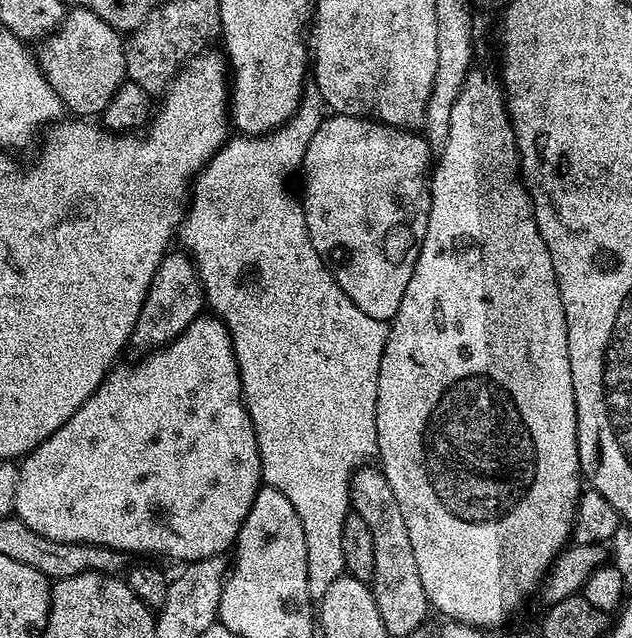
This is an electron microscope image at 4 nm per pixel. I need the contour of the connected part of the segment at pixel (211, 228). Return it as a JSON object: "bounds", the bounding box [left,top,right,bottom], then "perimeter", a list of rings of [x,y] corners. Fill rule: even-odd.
{"bounds":[177,87,388,599],"perimeter":[[[314,87],[304,88],[303,100],[299,103],[299,110],[295,112],[295,116],[287,124],[282,125],[279,129],[274,129],[272,133],[264,133],[262,135],[235,135],[219,148],[215,154],[207,160],[207,164],[199,170],[194,182],[193,188],[189,193],[189,204],[186,206],[183,215],[183,224],[177,230],[178,240],[183,240],[182,248],[186,250],[192,261],[195,263],[195,270],[199,272],[199,281],[203,285],[203,296],[205,305],[208,310],[219,320],[225,323],[225,327],[231,336],[233,343],[233,351],[237,359],[237,367],[241,375],[241,387],[243,388],[243,402],[249,411],[249,419],[253,423],[253,431],[257,435],[257,447],[261,455],[261,467],[263,468],[263,481],[274,487],[277,491],[281,491],[281,495],[285,495],[285,499],[289,499],[289,503],[293,503],[293,511],[297,511],[297,519],[301,519],[301,528],[305,530],[305,555],[307,556],[307,590],[312,599],[318,599],[325,595],[325,591],[329,591],[329,587],[333,587],[333,583],[337,583],[337,579],[344,576],[345,573],[345,554],[341,548],[341,531],[345,527],[345,519],[347,514],[352,512],[351,503],[351,475],[356,469],[362,469],[368,464],[367,461],[376,456],[379,452],[377,447],[377,375],[381,371],[381,355],[385,351],[385,343],[387,342],[388,322],[378,321],[369,315],[365,315],[365,311],[361,311],[357,307],[357,303],[353,303],[353,299],[349,299],[349,295],[345,295],[345,291],[341,291],[341,287],[337,283],[337,279],[333,279],[333,275],[327,270],[327,265],[317,255],[317,251],[313,247],[313,239],[309,239],[309,227],[305,223],[305,211],[303,210],[302,200],[291,190],[291,176],[300,172],[303,160],[305,159],[305,151],[309,151],[309,139],[313,139],[313,135],[317,135],[317,127],[321,127],[325,116],[324,106],[321,104],[319,90]]]}

